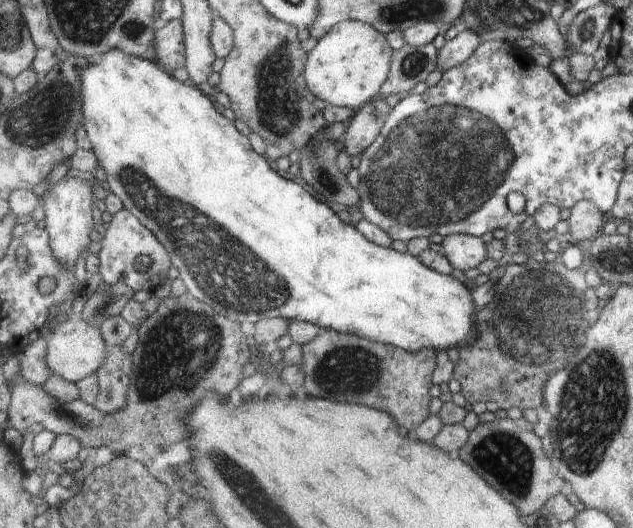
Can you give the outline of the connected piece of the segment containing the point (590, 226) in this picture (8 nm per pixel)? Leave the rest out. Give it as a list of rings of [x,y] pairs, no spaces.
[[[582,200],[577,205],[571,207],[571,215],[567,219],[569,223],[569,233],[575,243],[585,241],[589,237],[593,237],[599,229],[599,225],[603,223],[603,215],[599,211],[599,207],[589,200]]]

